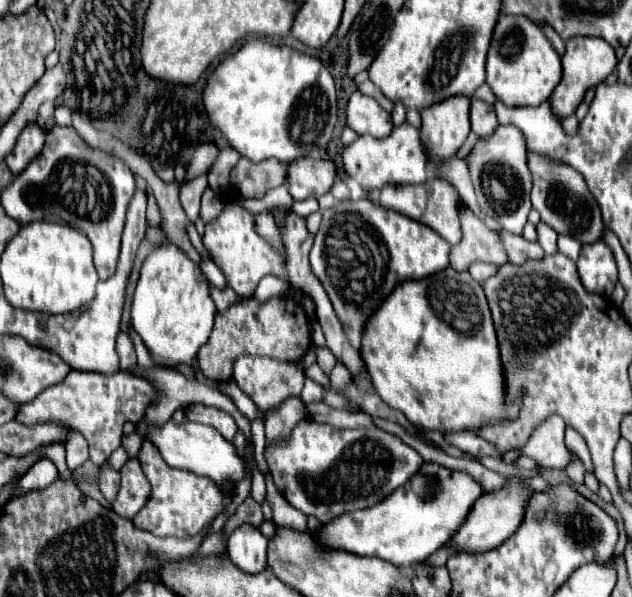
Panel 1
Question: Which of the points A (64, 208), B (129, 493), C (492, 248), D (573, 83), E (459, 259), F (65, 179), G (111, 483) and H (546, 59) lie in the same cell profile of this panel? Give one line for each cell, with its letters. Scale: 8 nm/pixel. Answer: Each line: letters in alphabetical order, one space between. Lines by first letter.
A F
B
C E
D
G
H

